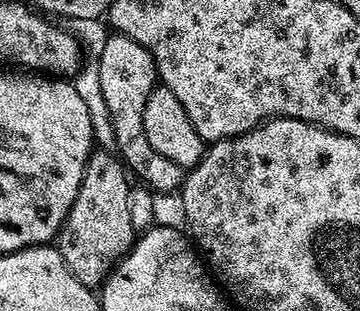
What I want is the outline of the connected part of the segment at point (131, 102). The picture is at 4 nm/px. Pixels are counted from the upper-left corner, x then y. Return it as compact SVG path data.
M111 35L102 48L100 61L100 79L105 104L109 107L113 130L116 135L118 156L132 174L144 177L146 184L155 193L173 193L182 190L185 171L173 159L157 155L149 147L143 130L143 112L149 95L157 84L155 60L153 55L141 43L122 35Z

